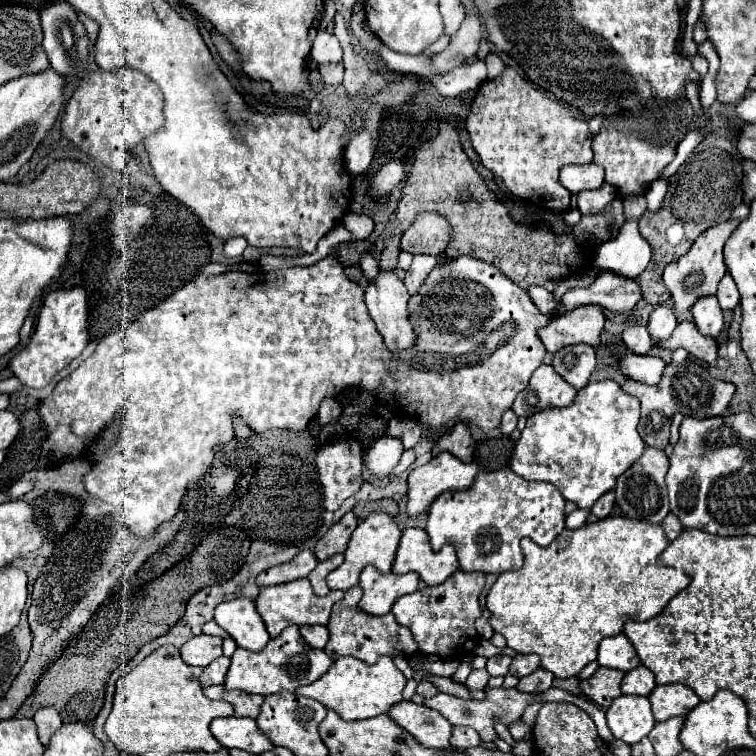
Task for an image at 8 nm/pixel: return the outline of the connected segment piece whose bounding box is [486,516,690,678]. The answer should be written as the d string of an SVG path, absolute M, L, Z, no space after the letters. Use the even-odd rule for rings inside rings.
M608 516L604 520L598 520L594 524L584 524L576 530L564 530L556 542L552 542L550 546L546 548L540 548L536 542L532 542L530 538L524 538L522 540L522 552L524 552L524 566L520 570L508 570L508 572L502 572L498 576L498 580L492 584L488 596L486 596L486 604L488 604L488 610L492 612L492 618L490 618L490 624L494 628L494 632L502 634L508 642L510 648L514 648L516 652L520 654L538 654L540 656L540 666L544 670L550 670L554 676L558 678L570 678L570 676L578 676L582 672L582 668L586 664L590 664L592 660L596 660L596 654L598 654L598 644L608 638L608 636L618 636L622 634L624 630L624 624L628 620L650 620L654 618L656 614L660 614L664 610L664 606L680 592L688 586L688 576L682 574L682 572L676 572L674 568L668 568L668 566L662 566L658 562L660 554L666 550L668 546L668 538L662 530L662 524L648 524L648 522L640 522L640 520L634 520L634 518L624 518L624 516Z

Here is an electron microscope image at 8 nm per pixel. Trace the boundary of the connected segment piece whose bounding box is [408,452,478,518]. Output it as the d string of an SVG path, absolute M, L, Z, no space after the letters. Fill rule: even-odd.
M440 452L428 464L414 468L408 476L408 516L426 512L434 498L446 490L466 490L476 474L474 462L460 462L450 452Z

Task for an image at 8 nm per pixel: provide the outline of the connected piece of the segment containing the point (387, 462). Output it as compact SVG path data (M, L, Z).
M384 434L380 436L372 448L368 448L368 468L374 472L374 474L390 474L392 468L398 464L400 456L404 452L404 446L402 446L402 440L396 438L396 436L390 436L390 434Z

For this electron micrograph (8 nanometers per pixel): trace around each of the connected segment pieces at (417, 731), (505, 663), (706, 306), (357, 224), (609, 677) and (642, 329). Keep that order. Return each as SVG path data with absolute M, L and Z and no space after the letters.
M402 700L388 712L402 728L406 728L420 744L432 748L446 748L450 746L450 732L452 724L424 704L414 704L410 700Z
M498 654L498 656L492 656L492 658L488 660L486 670L488 670L490 676L506 676L506 674L508 674L508 666L510 666L510 662L512 662L510 656L506 656L506 654Z
M714 294L698 298L690 312L692 312L694 322L702 334L708 334L708 336L720 334L720 330L724 326L724 318L722 318L722 310L720 310Z
M348 214L342 222L358 240L364 240L370 236L370 232L374 230L374 222L370 216L364 214Z
M598 668L590 678L582 680L580 688L582 694L588 696L594 704L600 708L608 708L614 698L618 698L620 692L620 680L624 678L622 670L614 668Z
M630 322L628 326L624 326L622 340L634 354L648 354L650 348L654 346L646 326L640 324L640 322Z

